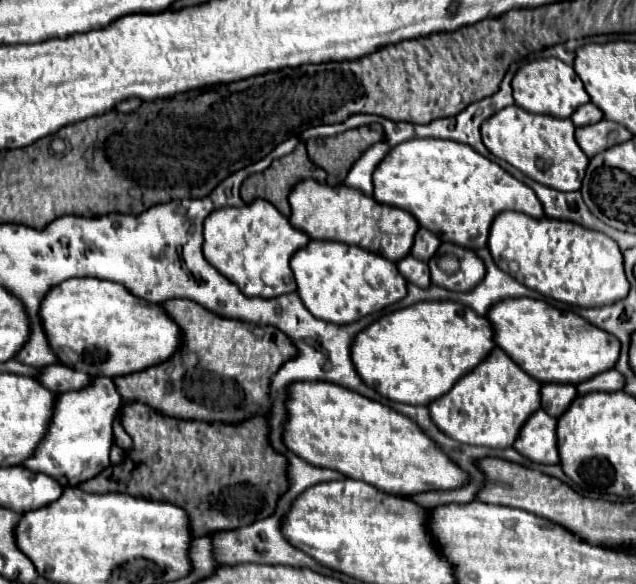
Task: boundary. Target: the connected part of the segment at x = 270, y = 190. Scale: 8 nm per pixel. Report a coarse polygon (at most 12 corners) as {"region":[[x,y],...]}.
{"region":[[300,141],[290,155],[242,183],[244,203],[266,199],[288,217],[298,181],[324,183]]}

